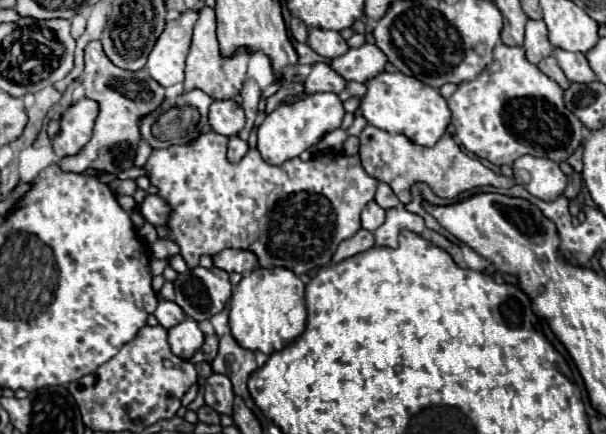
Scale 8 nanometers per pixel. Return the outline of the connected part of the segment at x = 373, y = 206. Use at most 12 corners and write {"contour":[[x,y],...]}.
{"contour":[[376,202],[362,212],[362,228],[374,232],[386,212]]}

